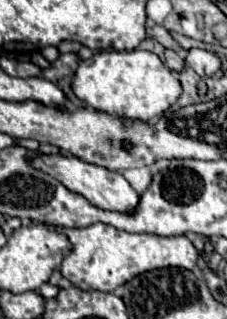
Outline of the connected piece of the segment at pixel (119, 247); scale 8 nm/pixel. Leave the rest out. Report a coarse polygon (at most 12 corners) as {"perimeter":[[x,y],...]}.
{"perimeter":[[106,223],[61,228],[60,273],[114,291],[160,267],[192,269],[184,237],[132,235]]}

